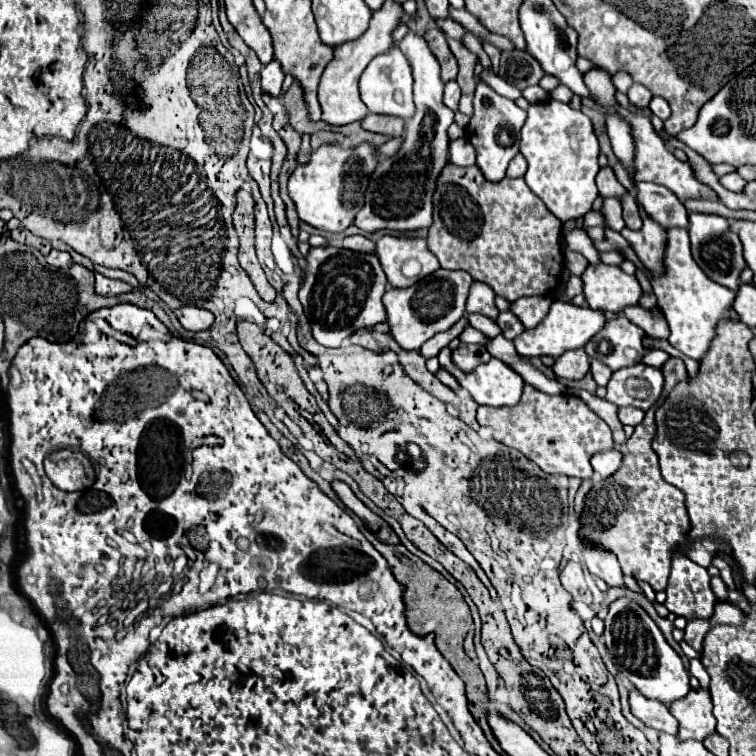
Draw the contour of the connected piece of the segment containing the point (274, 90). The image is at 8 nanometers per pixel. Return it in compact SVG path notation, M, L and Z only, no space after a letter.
M271 60L261 72L261 90L263 90L263 94L277 98L281 94L281 84L283 84L281 66L275 60Z

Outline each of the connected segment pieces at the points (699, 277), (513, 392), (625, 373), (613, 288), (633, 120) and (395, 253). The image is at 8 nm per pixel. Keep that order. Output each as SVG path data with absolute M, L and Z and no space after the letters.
M667 230L667 246L663 254L663 274L651 274L651 286L657 296L657 308L663 312L671 336L669 344L681 350L685 356L693 360L701 360L711 344L711 338L715 336L715 326L719 320L729 318L729 306L733 306L735 292L727 290L725 286L719 286L717 282L711 282L703 274L703 270L697 266L697 262L691 256L689 248L689 234L687 230Z
M443 348L439 352L439 364L465 388L477 404L483 406L507 406L517 404L523 392L523 378L513 372L501 360L491 358L487 364L477 366L473 372L465 374L451 362L451 350Z
M635 364L613 372L607 384L607 400L615 406L635 406L649 410L663 390L663 374L659 368Z
M589 264L581 280L583 296L593 310L619 314L625 306L637 304L643 294L637 278L625 274L619 266Z
M615 104L615 108L613 108L611 112L623 116L625 122L629 122L629 126L631 126L631 134L633 134L633 138L635 138L635 180L637 180L637 182L663 184L663 186L667 186L673 194L677 194L677 198L679 198L681 202L685 202L687 198L717 200L717 194L715 194L709 186L701 184L701 182L693 176L693 170L689 168L689 162L677 160L677 158L673 156L673 152L667 150L667 146L665 146L663 140L655 134L653 124L651 124L651 120L649 120L645 114L641 114L641 112L635 114L635 112L627 110L627 108L621 106L621 104Z
M383 236L377 242L377 256L381 262L381 268L387 276L387 282L393 288L407 288L411 286L411 280L407 280L401 274L401 264L409 258L415 258L423 266L423 274L433 274L439 266L439 260L427 250L425 240L421 238L393 238Z

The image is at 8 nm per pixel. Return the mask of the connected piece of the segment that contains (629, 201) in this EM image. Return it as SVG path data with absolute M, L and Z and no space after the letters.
M625 192L625 194L621 196L621 206L623 206L623 220L625 220L627 228L639 230L641 224L643 224L643 220L641 220L641 216L639 216L637 202L635 202L635 198L633 198L631 192Z

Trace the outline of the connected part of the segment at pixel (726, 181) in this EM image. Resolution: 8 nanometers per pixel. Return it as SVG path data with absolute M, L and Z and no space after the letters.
M737 172L727 174L727 176L721 176L719 182L721 182L727 190L731 190L731 192L743 192L743 190L745 190L745 184L747 184Z

